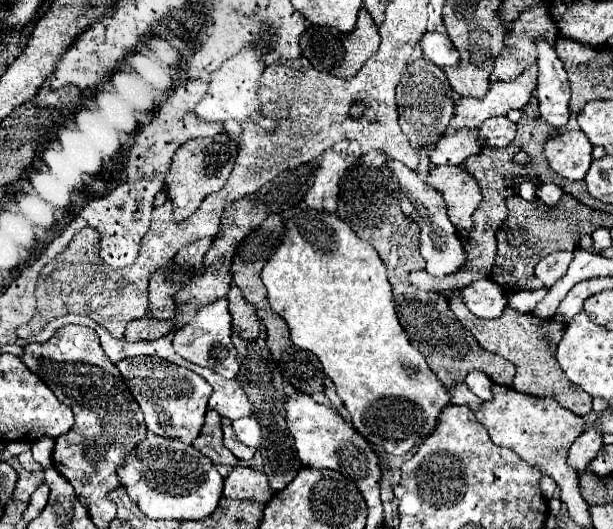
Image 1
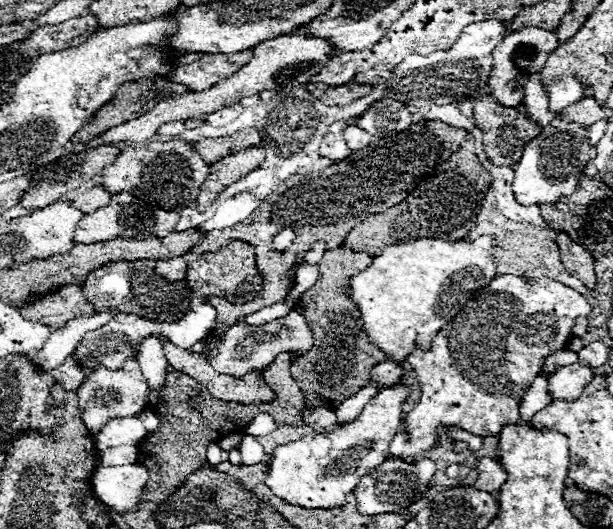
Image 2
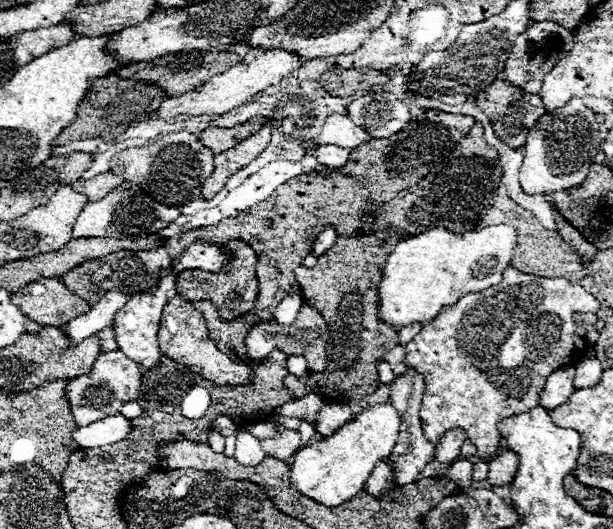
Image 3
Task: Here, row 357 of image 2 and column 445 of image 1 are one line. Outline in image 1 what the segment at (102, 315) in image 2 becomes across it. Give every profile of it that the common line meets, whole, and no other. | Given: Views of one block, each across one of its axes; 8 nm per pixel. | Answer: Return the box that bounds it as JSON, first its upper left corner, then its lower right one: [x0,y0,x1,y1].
[420,32,460,68]

